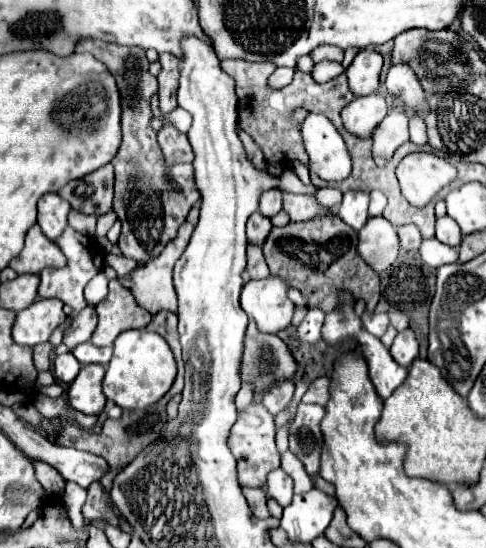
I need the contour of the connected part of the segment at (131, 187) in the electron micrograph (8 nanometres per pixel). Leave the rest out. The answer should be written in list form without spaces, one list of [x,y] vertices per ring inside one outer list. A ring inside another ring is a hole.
[[[79,40],[75,52],[89,52],[95,58],[107,64],[109,72],[117,78],[117,86],[123,100],[123,142],[113,158],[115,166],[115,198],[113,210],[123,224],[119,236],[119,250],[123,256],[147,264],[163,252],[163,248],[177,236],[179,226],[185,222],[187,212],[199,200],[199,190],[195,186],[193,168],[167,168],[163,164],[163,152],[157,144],[157,132],[149,126],[153,114],[149,108],[149,98],[157,94],[157,78],[149,72],[149,60],[145,50],[127,48],[121,44],[109,44],[103,40]],[[165,174],[173,174],[173,180],[181,186],[181,192],[175,192],[163,180]]]

